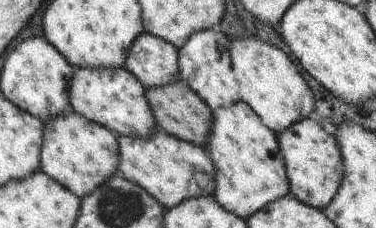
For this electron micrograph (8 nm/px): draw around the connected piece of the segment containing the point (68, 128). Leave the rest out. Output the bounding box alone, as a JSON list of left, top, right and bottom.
[39,106,118,198]

